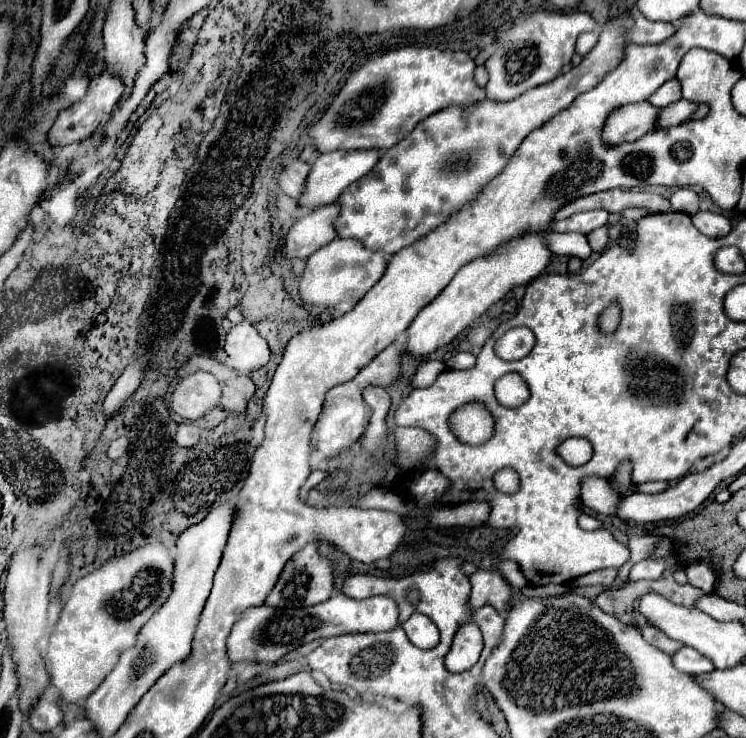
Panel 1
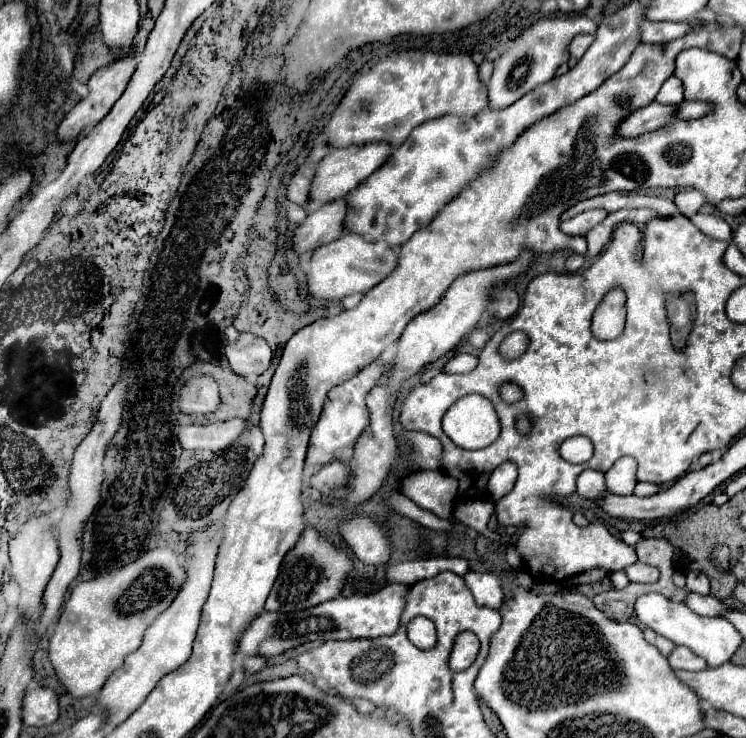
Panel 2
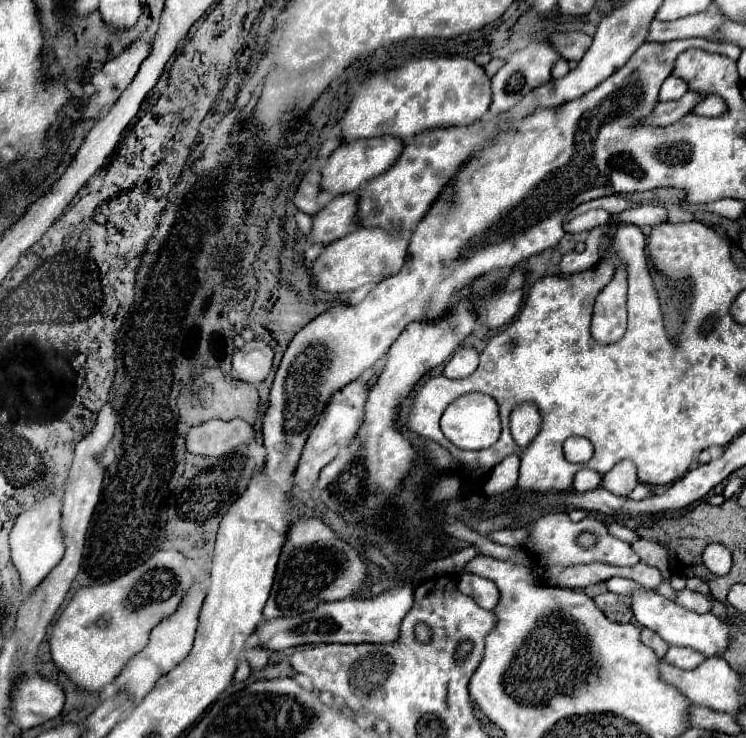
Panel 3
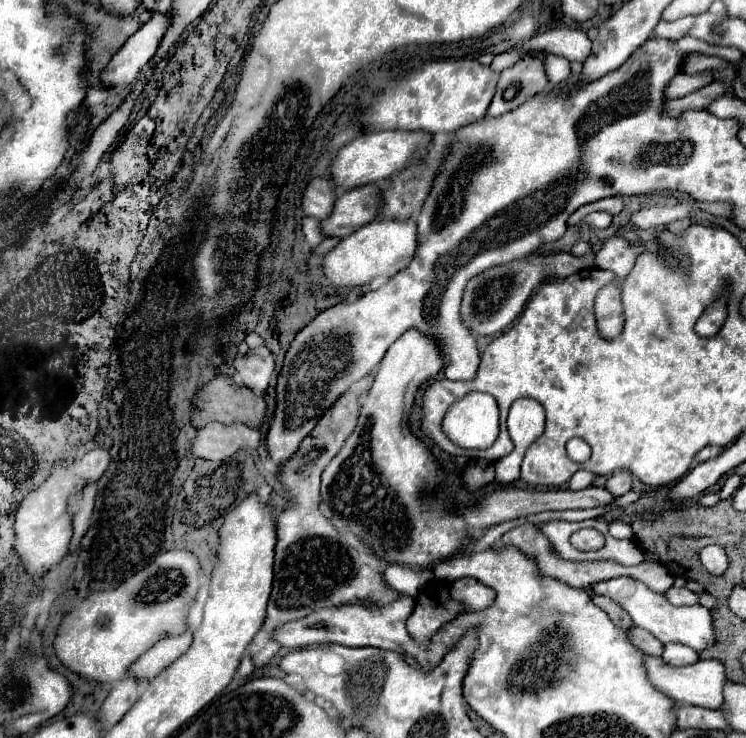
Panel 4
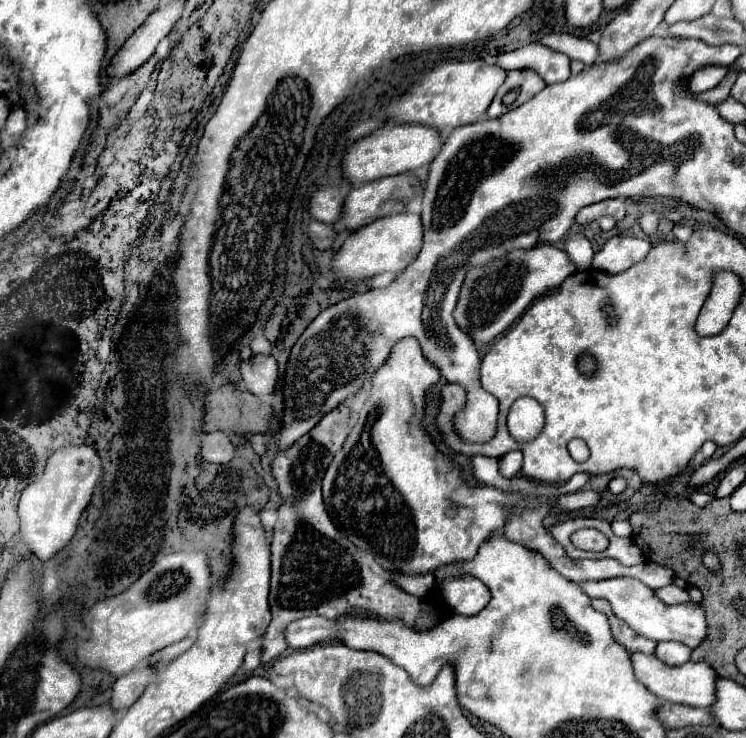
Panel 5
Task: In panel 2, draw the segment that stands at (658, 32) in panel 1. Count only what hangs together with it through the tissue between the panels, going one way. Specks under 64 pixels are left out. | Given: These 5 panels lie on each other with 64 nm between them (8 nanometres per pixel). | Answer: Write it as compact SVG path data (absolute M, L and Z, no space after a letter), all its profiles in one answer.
M640 20L640 42L648 44L664 44L674 38L684 36L690 32L694 26L692 22L650 22L650 20Z

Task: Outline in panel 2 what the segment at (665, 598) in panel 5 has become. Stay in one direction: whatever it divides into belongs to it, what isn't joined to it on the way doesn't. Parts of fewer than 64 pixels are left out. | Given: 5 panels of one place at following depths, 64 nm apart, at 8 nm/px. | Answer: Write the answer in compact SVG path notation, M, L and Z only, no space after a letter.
M692 592L686 598L686 606L692 608L700 616L724 616L726 612L730 612L730 608L722 600L716 600L712 594L702 596L702 594Z

